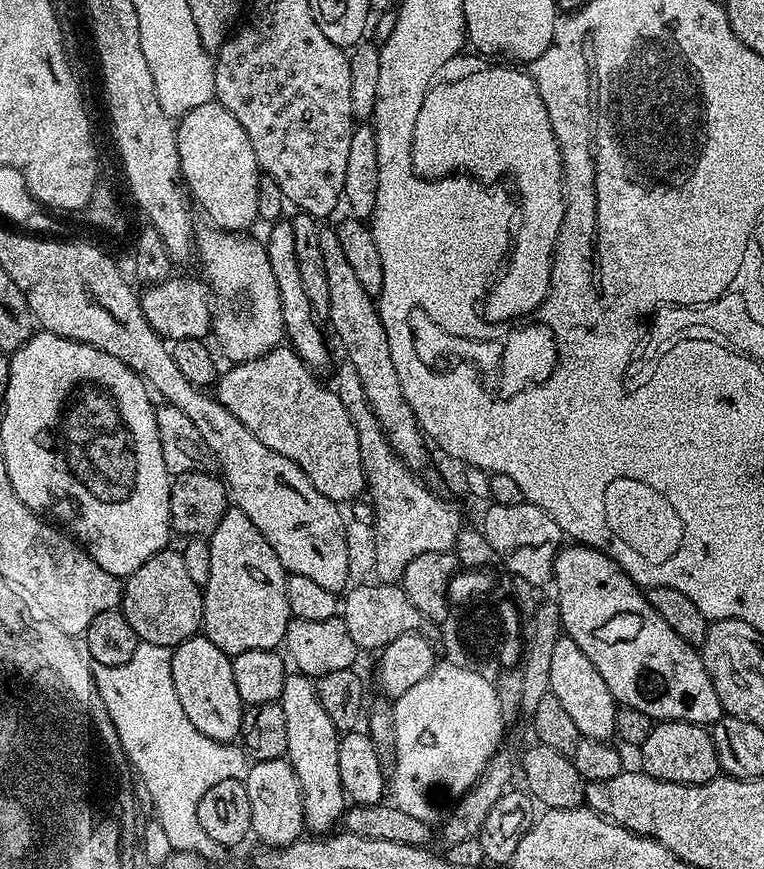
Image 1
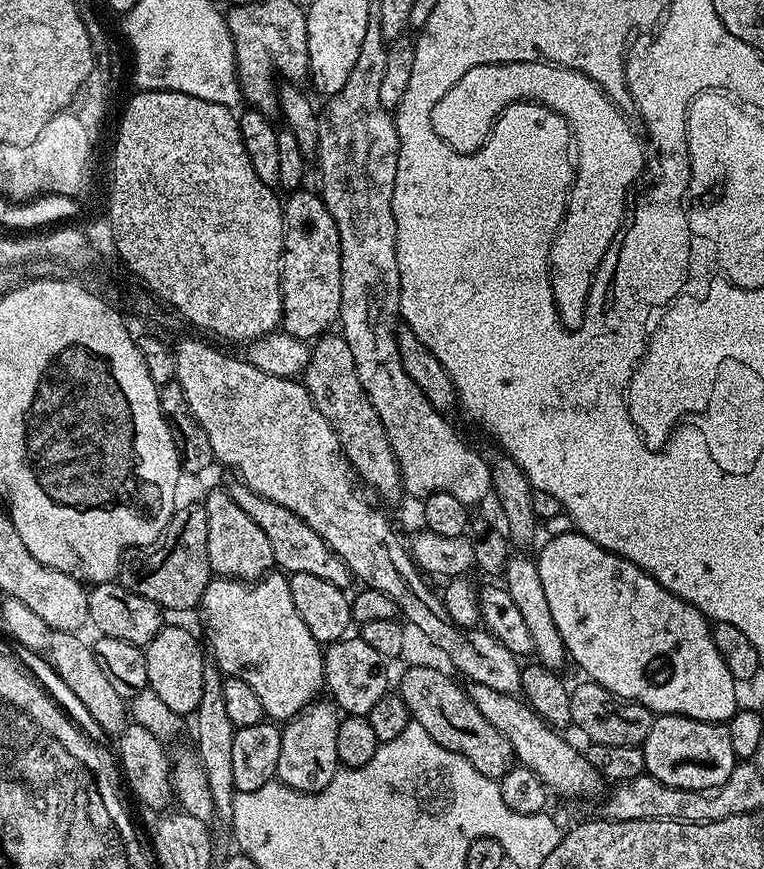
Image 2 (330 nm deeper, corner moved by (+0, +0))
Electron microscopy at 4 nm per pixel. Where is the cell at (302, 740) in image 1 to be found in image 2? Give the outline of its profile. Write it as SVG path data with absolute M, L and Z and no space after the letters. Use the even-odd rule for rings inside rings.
M279 570L269 571L255 582L213 578L206 586L198 605L204 611L204 632L208 635L206 648L214 659L215 667L225 677L242 678L250 682L250 690L258 694L265 717L276 722L287 722L313 703L324 688L324 654L322 646L306 630L306 622L298 618L298 609L290 594L288 576Z

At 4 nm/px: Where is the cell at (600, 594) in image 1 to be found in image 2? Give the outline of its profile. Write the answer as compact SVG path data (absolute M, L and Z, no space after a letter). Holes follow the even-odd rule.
M575 530L562 534L561 536L554 536L545 539L544 549L541 550L540 556L535 557L536 565L538 566L538 578L542 578L542 591L546 594L546 603L550 606L550 614L554 614L554 626L558 626L558 634L562 634L562 642L566 646L571 663L576 663L582 671L585 672L587 679L593 684L600 684L606 690L610 690L615 696L621 696L623 700L633 700L642 706L646 706L654 714L667 714L669 716L689 716L695 720L709 720L711 724L718 724L727 722L732 719L732 715L738 710L738 703L736 704L736 688L738 688L738 681L730 674L730 670L726 666L726 662L722 662L722 654L718 654L718 646L714 646L714 638L712 637L712 624L708 617L703 616L694 606L690 606L690 602L686 602L682 598L678 598L670 590L666 590L653 578L650 574L646 574L638 566L634 566L634 562L630 562L626 558L622 558L618 554L614 554L610 550L606 550L602 546L598 546L594 542L590 542L590 538L586 538L582 533Z

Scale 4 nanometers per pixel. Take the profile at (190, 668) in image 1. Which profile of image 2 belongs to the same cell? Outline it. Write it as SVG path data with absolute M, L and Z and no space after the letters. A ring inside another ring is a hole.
M169 623L160 629L160 632L144 648L146 658L146 678L148 687L170 710L174 710L181 718L195 713L198 702L202 702L202 674L206 667L206 652L196 641L196 636L192 632L187 632L178 625Z

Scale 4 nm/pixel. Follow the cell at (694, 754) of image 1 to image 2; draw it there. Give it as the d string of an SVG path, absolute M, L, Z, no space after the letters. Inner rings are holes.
M657 715L642 747L647 775L666 786L691 792L711 792L720 788L738 763L727 723L711 724L709 720L695 720L689 716Z

